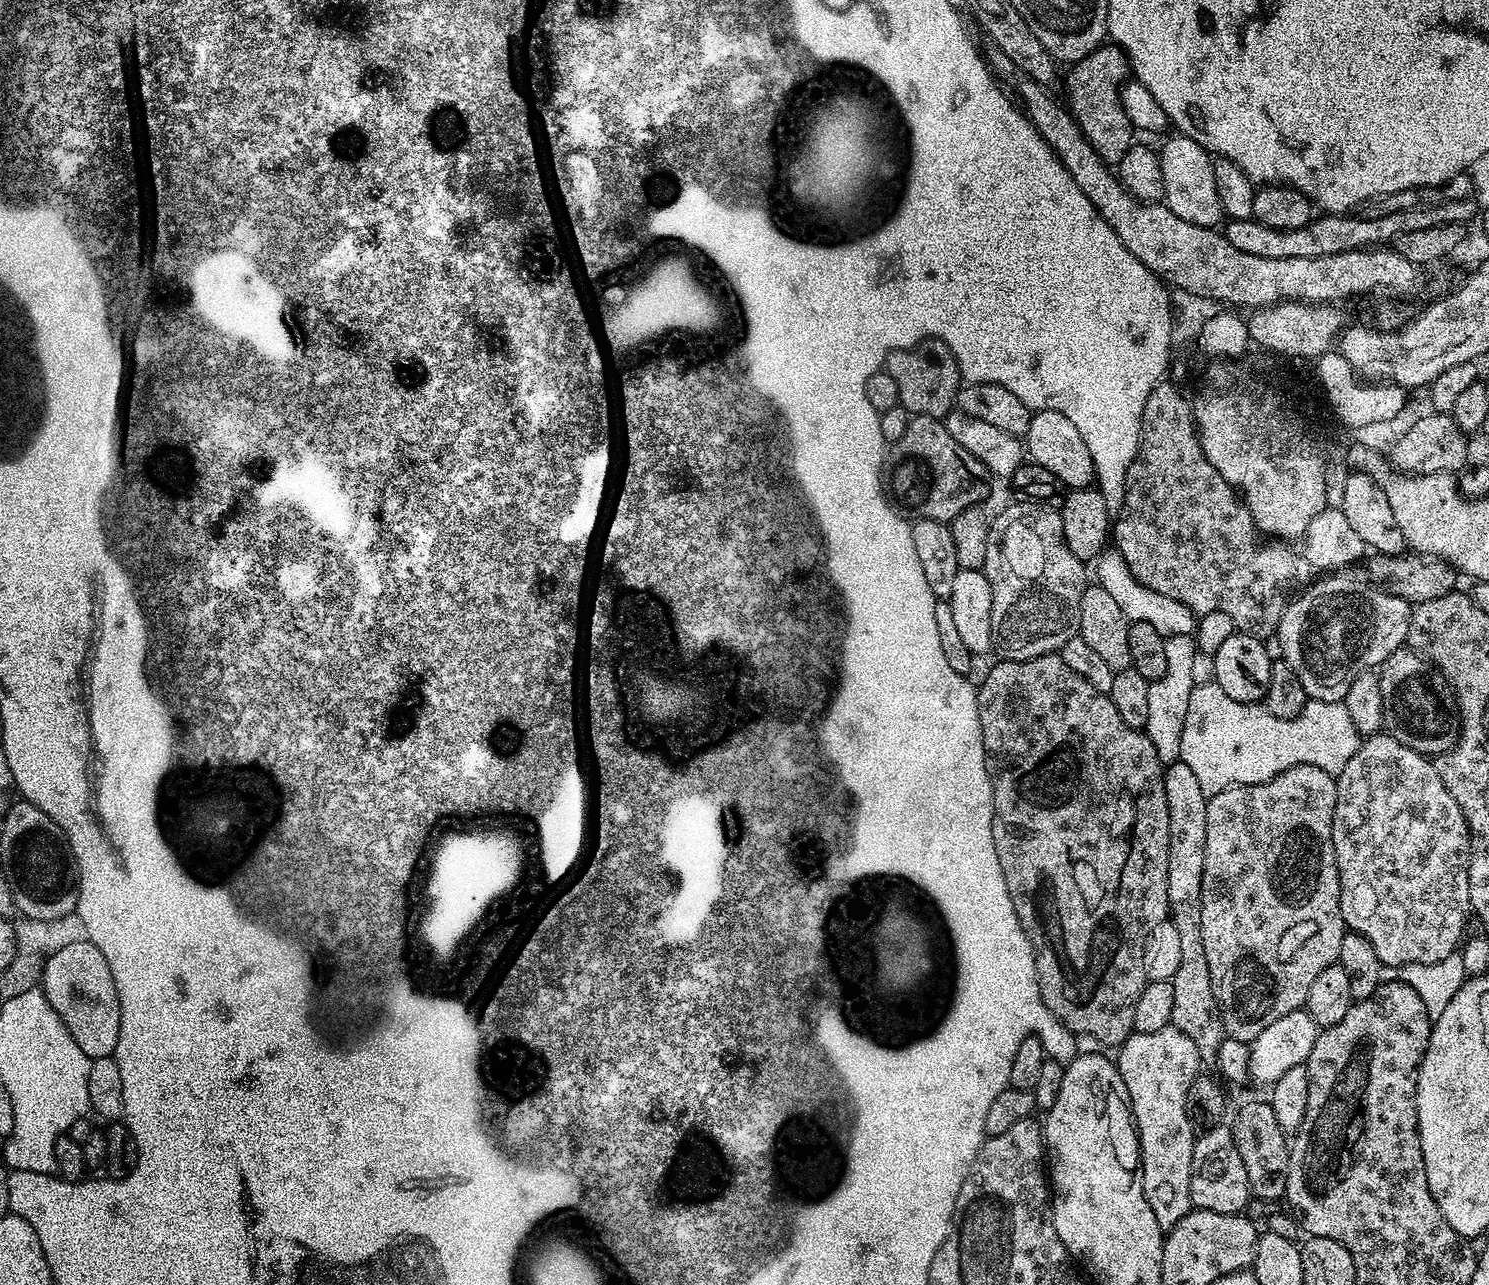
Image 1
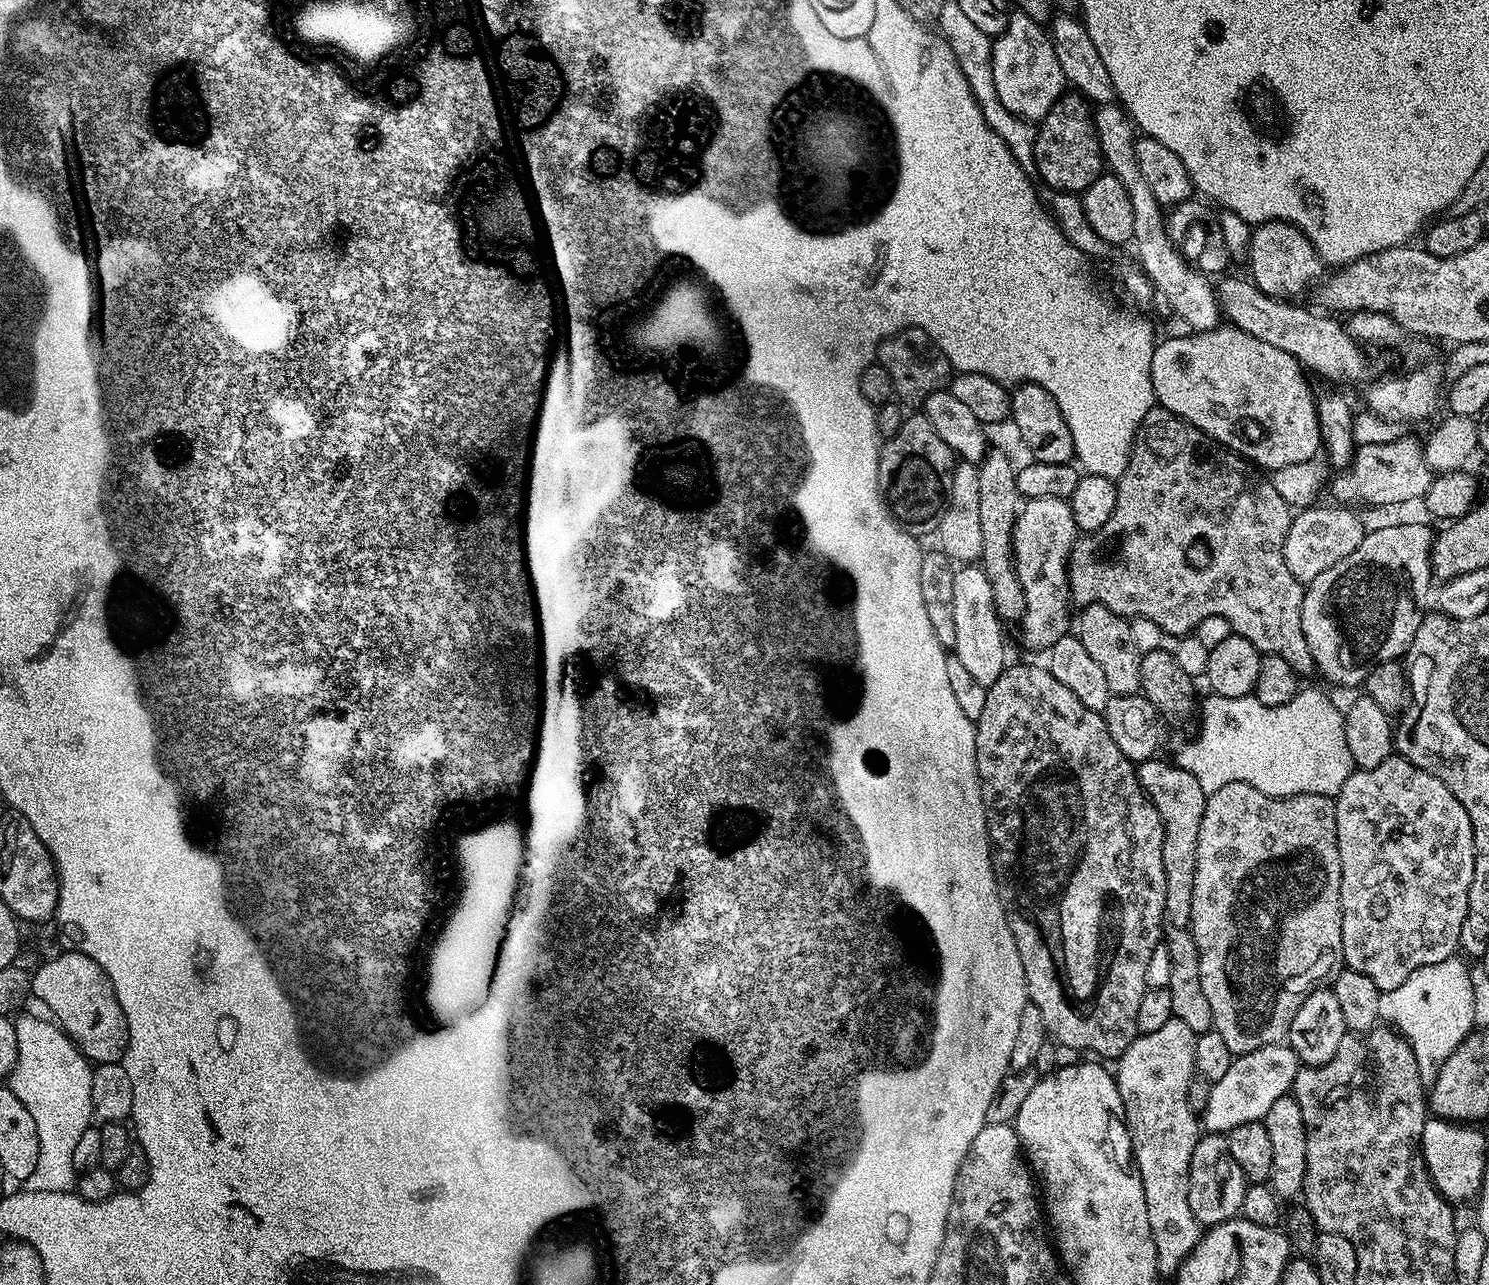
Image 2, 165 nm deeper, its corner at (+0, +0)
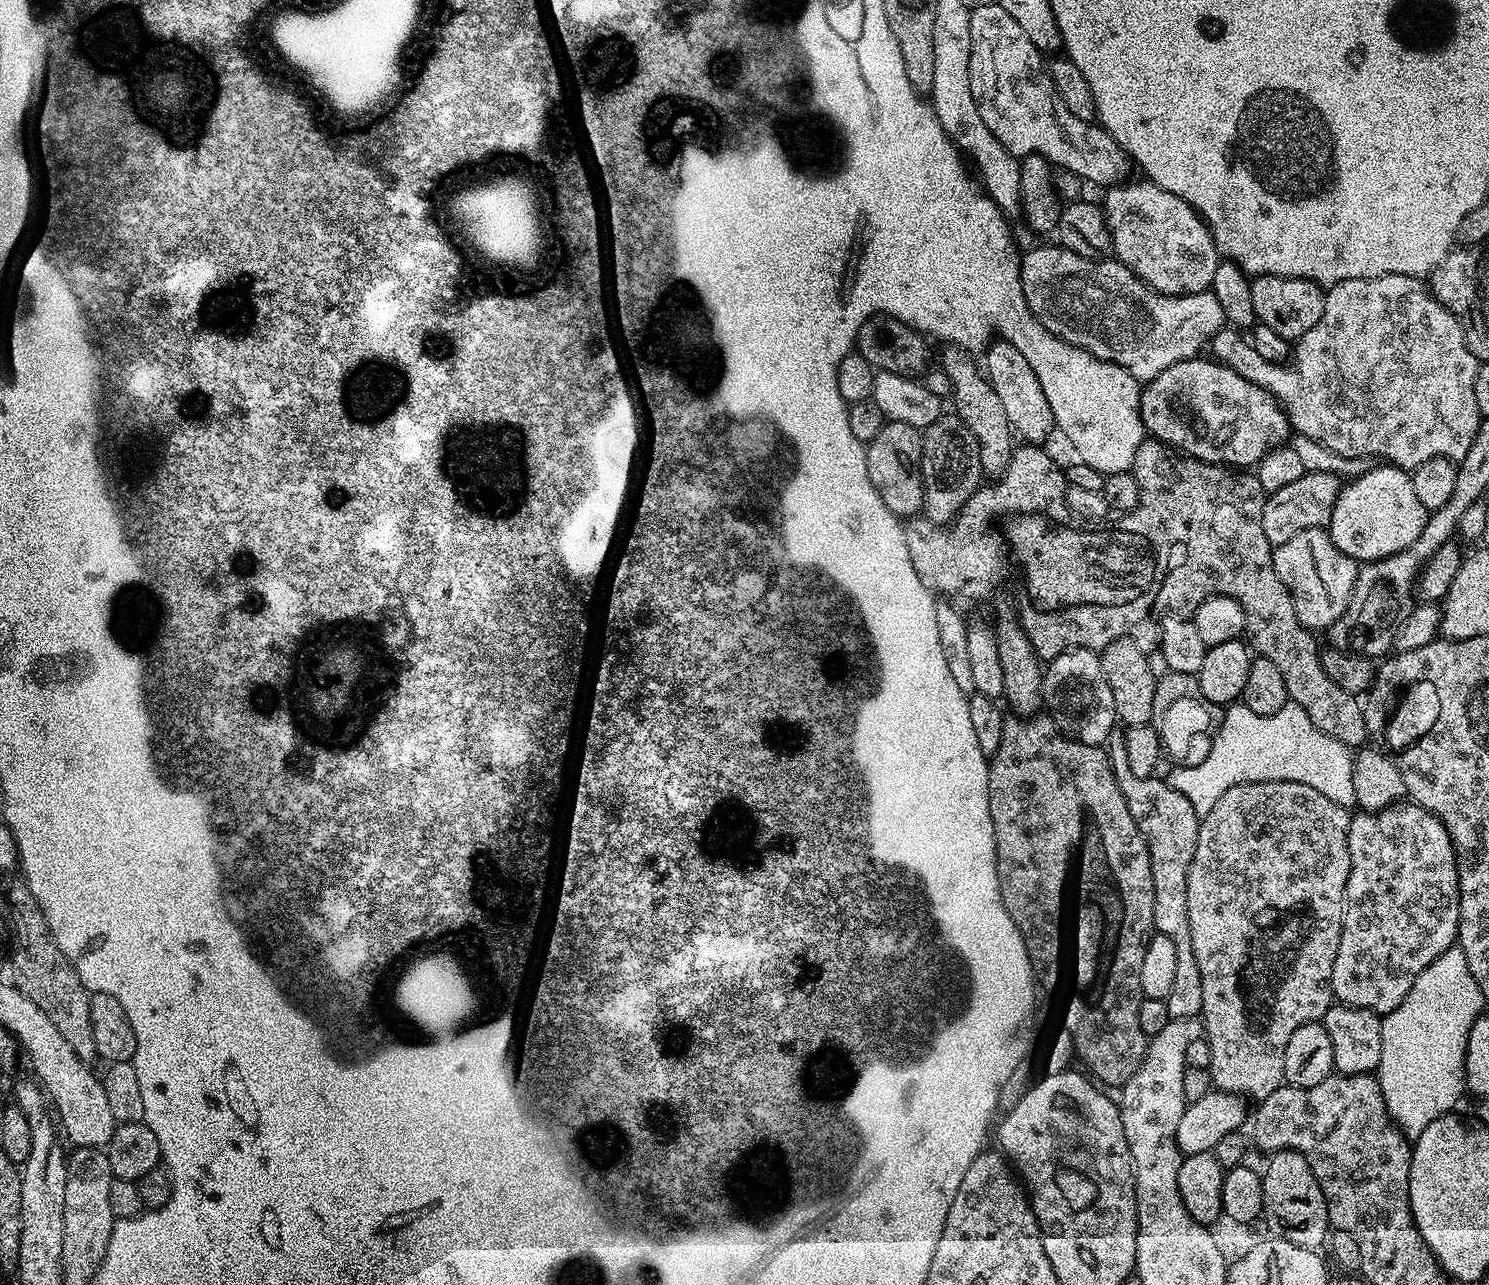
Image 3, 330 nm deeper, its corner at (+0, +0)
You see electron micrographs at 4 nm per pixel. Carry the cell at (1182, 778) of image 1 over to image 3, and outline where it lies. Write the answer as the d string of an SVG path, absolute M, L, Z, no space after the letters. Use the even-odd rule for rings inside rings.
M1116 746L1116 749L1111 749L1110 759L1112 762L1112 772L1120 782L1120 789L1124 795L1124 800L1128 803L1128 809L1134 818L1134 822L1140 828L1141 834L1144 835L1145 842L1149 848L1149 857L1152 859L1155 899L1151 901L1150 907L1152 907L1152 920L1156 923L1156 927L1154 927L1155 931L1162 935L1168 935L1173 940L1173 944L1177 950L1177 970L1175 972L1174 982L1172 982L1169 994L1164 999L1167 1006L1167 1014L1169 1019L1173 1019L1176 1012L1180 1012L1180 1020L1195 1019L1201 1013L1202 986L1201 972L1198 970L1198 964L1192 953L1190 938L1188 937L1186 882L1188 881L1190 862L1194 858L1201 817L1194 810L1190 798L1186 798L1186 794L1179 794L1178 790L1174 790L1167 779L1161 777L1158 779L1158 776L1155 775L1136 777L1132 774L1127 766L1127 756L1124 754L1123 747Z

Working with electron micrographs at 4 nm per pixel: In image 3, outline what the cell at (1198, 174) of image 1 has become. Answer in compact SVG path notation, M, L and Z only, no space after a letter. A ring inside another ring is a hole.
M988 2L973 7L969 28L970 34L976 34L978 40L990 46L998 72L996 100L979 100L978 114L982 114L982 122L986 122L990 134L1008 152L1017 158L1044 156L1057 169L1065 168L1092 184L1115 186L1129 179L1128 171L1133 171L1134 164L1128 152L1099 123L1074 118L1066 110L1066 102L1058 98L1056 83L1048 75L1045 57L1002 6Z

